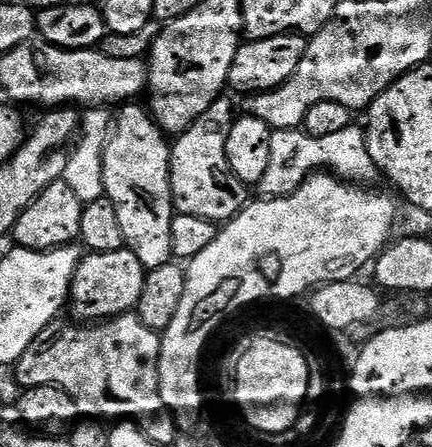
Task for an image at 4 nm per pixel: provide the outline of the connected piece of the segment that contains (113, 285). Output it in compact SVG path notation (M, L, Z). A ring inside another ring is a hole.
M127 249L115 253L99 253L94 251L82 258L75 269L75 277L69 286L67 300L68 310L73 310L72 318L85 325L100 323L113 319L116 315L130 314L139 301L139 293L143 293L143 281L146 269Z

